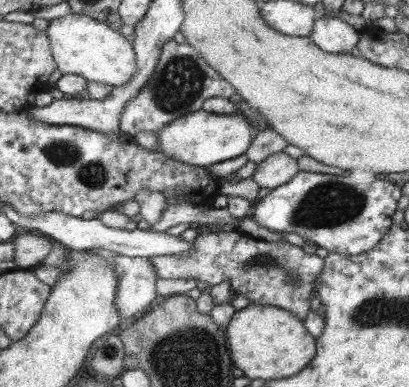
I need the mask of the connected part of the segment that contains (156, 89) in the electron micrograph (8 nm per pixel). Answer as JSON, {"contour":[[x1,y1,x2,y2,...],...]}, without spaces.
{"contour":[[171,39,162,46,161,56,151,80,125,105,120,114,120,131,136,137,139,131,158,133,171,121,189,113,202,110,204,101,210,97,225,97,240,103,242,96,188,42,179,44]]}

